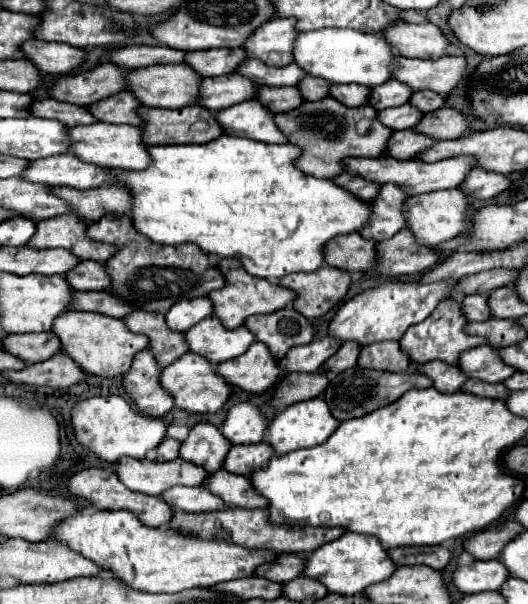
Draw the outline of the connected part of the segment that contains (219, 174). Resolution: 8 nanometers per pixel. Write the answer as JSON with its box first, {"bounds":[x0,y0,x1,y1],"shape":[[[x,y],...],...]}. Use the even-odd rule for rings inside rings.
{"bounds":[109,136,369,282],"shape":[[[219,136],[217,140],[211,140],[209,144],[187,144],[187,146],[149,146],[149,156],[153,160],[153,164],[145,170],[109,170],[113,176],[113,184],[121,184],[129,190],[131,196],[131,220],[133,226],[137,228],[137,232],[141,232],[143,236],[147,236],[151,242],[157,244],[167,244],[167,246],[177,246],[177,244],[197,244],[205,254],[217,254],[219,258],[237,258],[243,268],[257,278],[269,280],[269,282],[277,282],[279,278],[293,274],[293,272],[313,272],[317,268],[323,266],[323,246],[325,242],[329,242],[335,236],[341,234],[351,234],[357,232],[359,228],[363,228],[367,224],[369,218],[369,206],[363,200],[357,200],[351,192],[347,192],[345,188],[339,188],[333,180],[323,180],[323,178],[315,178],[315,176],[307,176],[303,174],[299,168],[295,168],[295,160],[301,156],[301,150],[293,144],[265,144],[265,142],[257,142],[257,140],[249,140],[249,138],[237,138],[237,136]]]}

